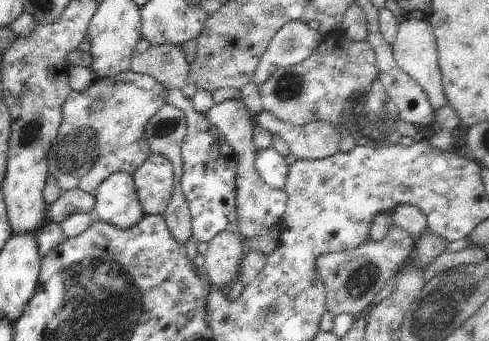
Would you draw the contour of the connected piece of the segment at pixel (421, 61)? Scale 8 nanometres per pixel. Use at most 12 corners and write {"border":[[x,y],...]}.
{"border":[[400,19],[395,62],[429,97],[434,112],[448,104],[433,27]]}

